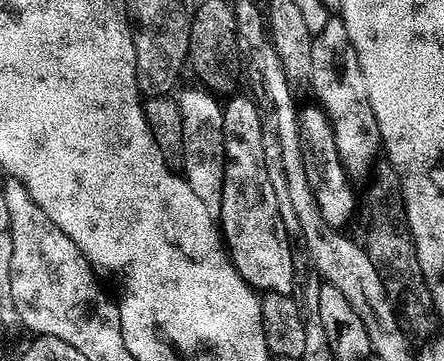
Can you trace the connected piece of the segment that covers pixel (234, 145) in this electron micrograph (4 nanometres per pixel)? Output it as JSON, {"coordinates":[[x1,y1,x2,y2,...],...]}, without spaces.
{"coordinates":[[230,94,221,108,225,138,225,172,219,216,221,238,229,253,229,262,254,291,293,295,295,265,291,261,287,229,283,229,283,217,279,217,283,203,278,188,277,191,273,188,273,179,265,164,265,131,261,128,261,111,241,94]]}

